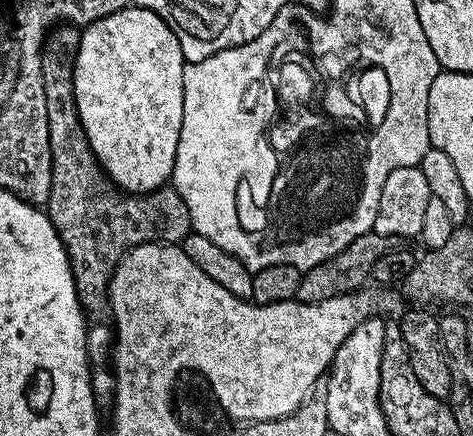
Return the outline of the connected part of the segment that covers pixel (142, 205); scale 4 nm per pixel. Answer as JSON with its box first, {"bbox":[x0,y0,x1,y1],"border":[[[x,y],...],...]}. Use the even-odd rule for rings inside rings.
{"bbox":[41,25,193,324],"border":[[[57,25],[48,32],[44,48],[41,52],[41,60],[43,61],[43,97],[47,97],[47,137],[51,145],[51,177],[53,184],[51,185],[51,193],[48,201],[45,202],[44,210],[47,212],[51,225],[55,225],[55,233],[63,241],[63,245],[67,249],[67,257],[69,258],[69,267],[73,270],[73,280],[75,281],[75,289],[77,296],[81,302],[81,308],[85,310],[86,320],[90,324],[97,323],[101,319],[101,310],[104,312],[109,306],[109,283],[113,280],[113,274],[118,265],[123,261],[125,254],[131,249],[135,249],[144,243],[167,243],[177,245],[185,239],[191,232],[193,222],[187,213],[187,205],[179,197],[179,193],[172,185],[160,187],[158,191],[148,195],[131,195],[121,190],[120,187],[114,187],[109,176],[101,167],[101,162],[95,157],[95,153],[89,147],[87,141],[87,133],[83,129],[83,125],[79,121],[79,109],[75,105],[75,77],[73,76],[73,66],[75,65],[75,57],[79,49],[79,41],[81,40],[81,31],[72,25]]]}

